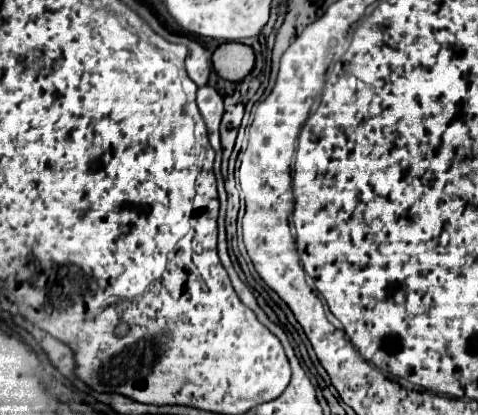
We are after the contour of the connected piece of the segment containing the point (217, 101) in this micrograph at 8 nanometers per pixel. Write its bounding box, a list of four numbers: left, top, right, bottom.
[197,85,223,149]

